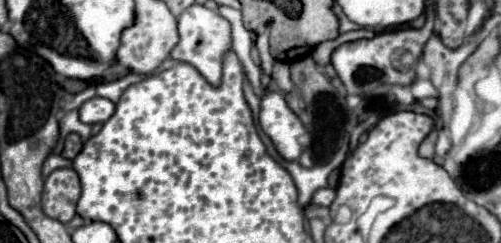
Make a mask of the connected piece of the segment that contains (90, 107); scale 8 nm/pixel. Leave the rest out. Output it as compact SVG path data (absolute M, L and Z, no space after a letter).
M91 98L79 108L79 118L85 124L97 124L97 122L107 122L115 114L115 104L107 98Z

